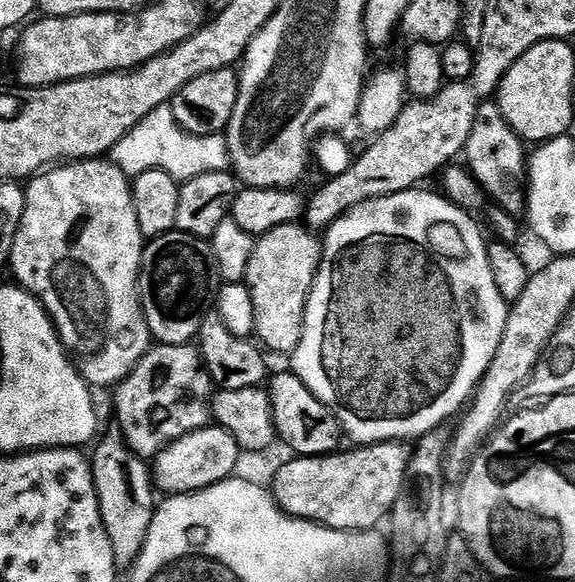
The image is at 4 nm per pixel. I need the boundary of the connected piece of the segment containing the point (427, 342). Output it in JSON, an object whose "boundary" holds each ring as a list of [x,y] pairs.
{"boundary":[[[426,188],[405,190],[399,194],[390,194],[387,198],[371,198],[354,207],[344,218],[338,219],[324,238],[326,251],[318,276],[314,279],[314,289],[310,291],[310,301],[306,303],[302,339],[292,355],[292,370],[327,408],[334,411],[338,422],[346,430],[354,426],[378,428],[410,424],[422,415],[433,416],[432,420],[425,422],[425,430],[430,432],[436,429],[441,422],[448,421],[450,414],[456,413],[460,405],[460,399],[454,395],[454,382],[458,382],[458,378],[450,378],[450,370],[454,370],[454,358],[458,358],[458,350],[462,350],[462,346],[470,346],[470,342],[478,342],[478,326],[474,326],[474,322],[509,324],[511,307],[508,304],[506,306],[506,298],[502,295],[504,290],[499,283],[499,275],[490,263],[488,242],[482,239],[481,228],[470,219],[473,217],[467,211],[450,198],[441,193],[429,194],[422,189]]]}

